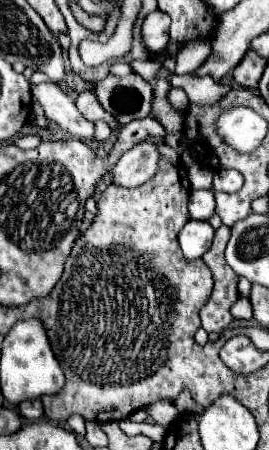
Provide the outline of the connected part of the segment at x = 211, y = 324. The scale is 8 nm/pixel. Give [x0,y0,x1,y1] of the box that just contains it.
[201,226,239,334]

